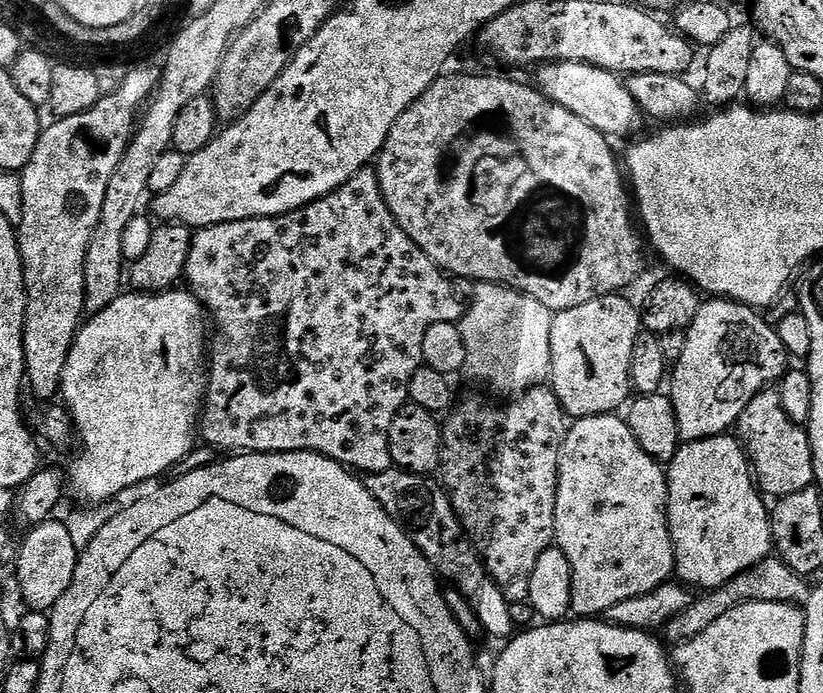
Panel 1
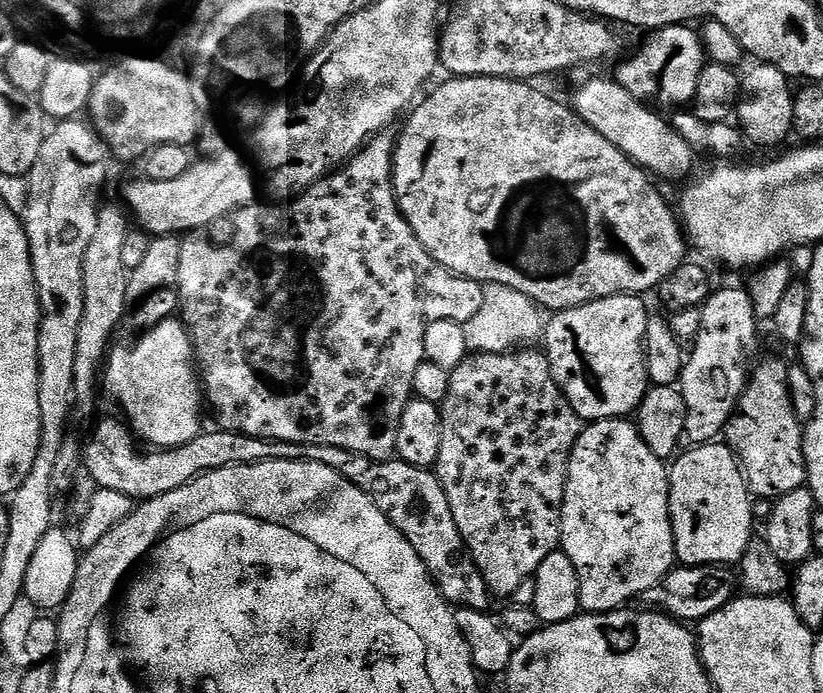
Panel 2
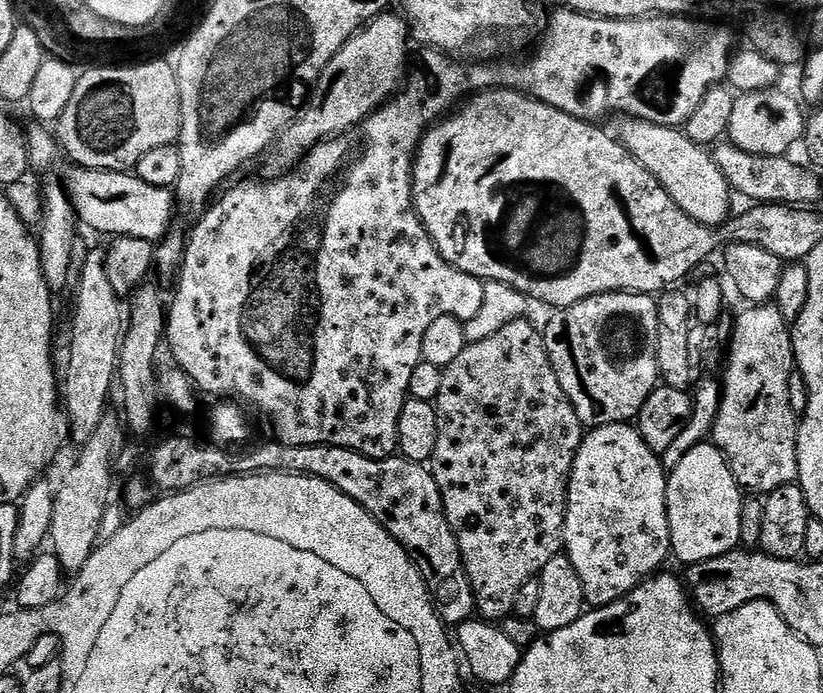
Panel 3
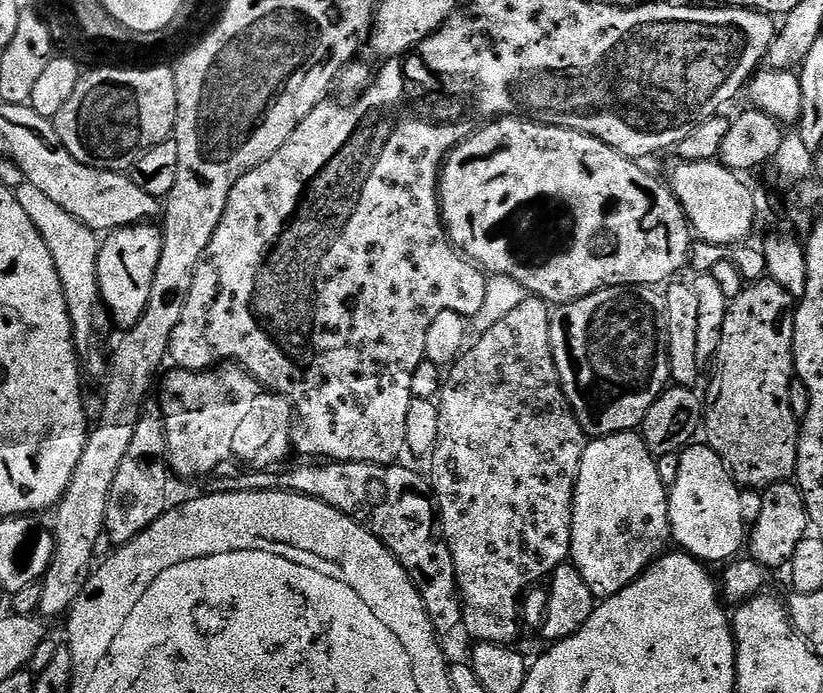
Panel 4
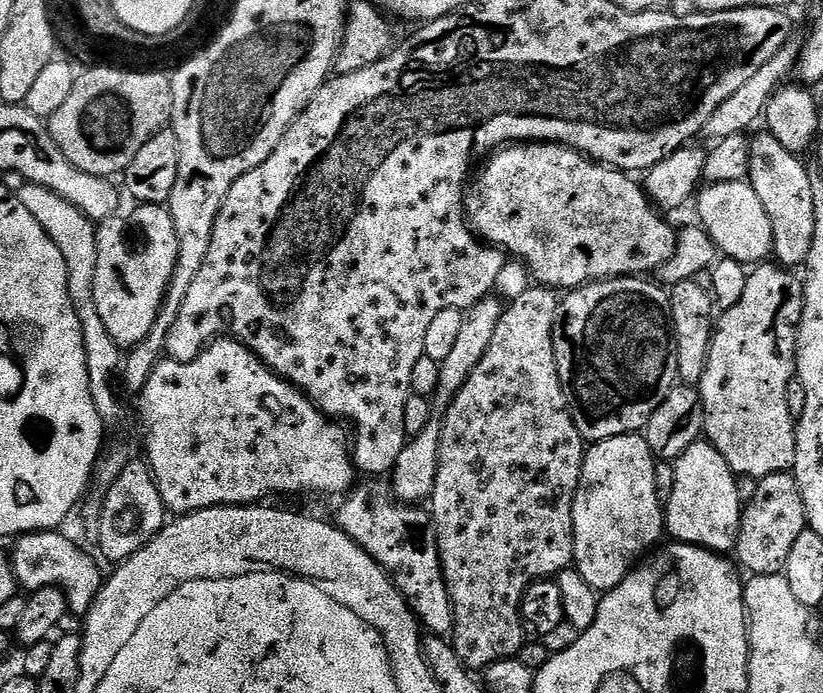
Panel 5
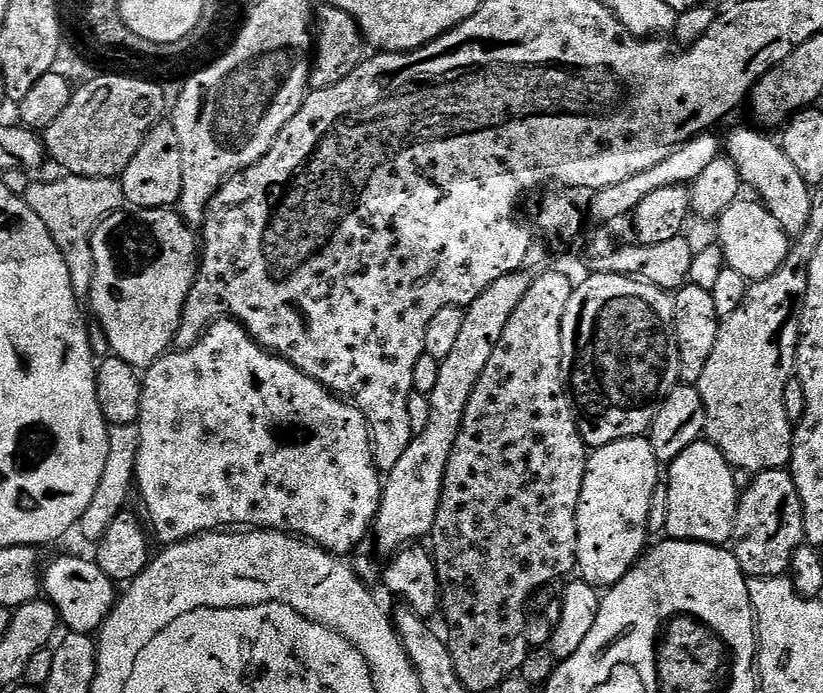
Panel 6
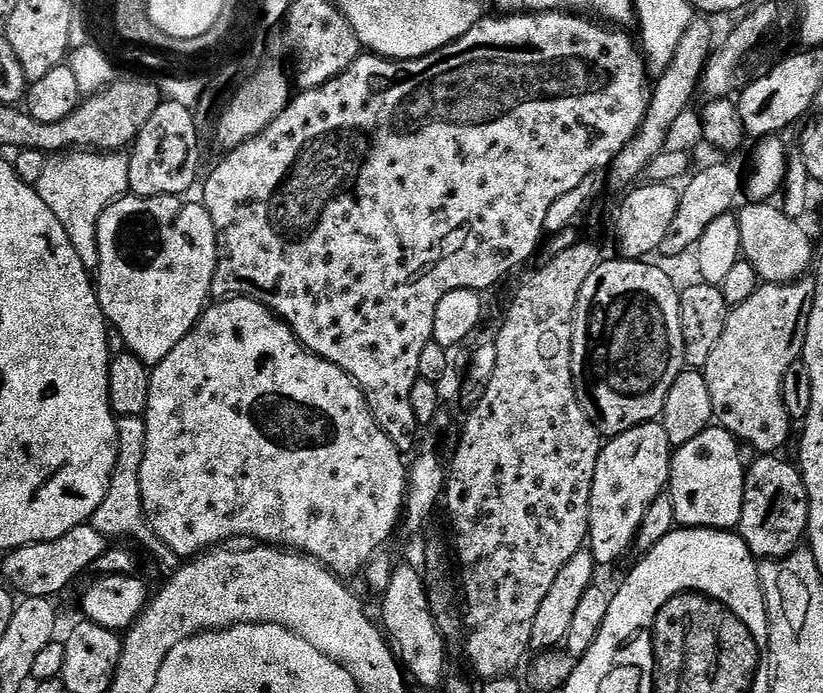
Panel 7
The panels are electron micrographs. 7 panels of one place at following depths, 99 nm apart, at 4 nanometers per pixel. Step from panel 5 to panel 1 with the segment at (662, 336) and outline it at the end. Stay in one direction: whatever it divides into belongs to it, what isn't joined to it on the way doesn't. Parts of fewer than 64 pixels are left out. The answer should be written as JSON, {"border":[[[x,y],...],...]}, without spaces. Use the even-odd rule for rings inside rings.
{"border":[[[624,294],[599,296],[582,306],[553,315],[550,387],[569,417],[606,416],[629,403],[634,392],[630,358],[634,358],[634,342],[640,331],[641,309],[637,305],[635,308]]]}

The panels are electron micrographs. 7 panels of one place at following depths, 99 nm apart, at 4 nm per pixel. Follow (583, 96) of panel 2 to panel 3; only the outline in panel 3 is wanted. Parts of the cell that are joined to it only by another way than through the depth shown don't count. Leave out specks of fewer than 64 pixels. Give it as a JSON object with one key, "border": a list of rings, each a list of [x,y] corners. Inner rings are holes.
{"border":[[[635,118],[621,119],[618,139],[624,149],[637,160],[674,198],[674,202],[690,218],[705,226],[717,226],[729,219],[734,193],[722,170],[712,160],[707,147],[694,143],[680,128],[648,124]]]}

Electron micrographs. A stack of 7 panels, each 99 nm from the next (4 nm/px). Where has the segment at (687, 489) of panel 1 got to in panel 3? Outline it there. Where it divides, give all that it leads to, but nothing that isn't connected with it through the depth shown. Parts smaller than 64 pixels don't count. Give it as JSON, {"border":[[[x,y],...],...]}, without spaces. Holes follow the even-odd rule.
{"border":[[[703,442],[667,473],[668,529],[672,539],[673,557],[691,566],[737,551],[742,534],[742,506],[746,499],[740,484],[734,478],[726,457],[715,444]]]}

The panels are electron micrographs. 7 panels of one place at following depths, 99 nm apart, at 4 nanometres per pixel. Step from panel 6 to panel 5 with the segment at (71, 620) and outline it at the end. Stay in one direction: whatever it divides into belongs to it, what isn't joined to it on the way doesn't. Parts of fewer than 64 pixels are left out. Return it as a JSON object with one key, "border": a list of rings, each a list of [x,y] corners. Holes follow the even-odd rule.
{"border":[[[63,531],[26,532],[15,541],[16,549],[11,549],[12,569],[17,585],[25,593],[31,594],[43,587],[63,589],[68,599],[69,613],[84,618],[91,610],[96,596],[100,593],[102,575],[100,568],[75,544],[63,536]]]}

